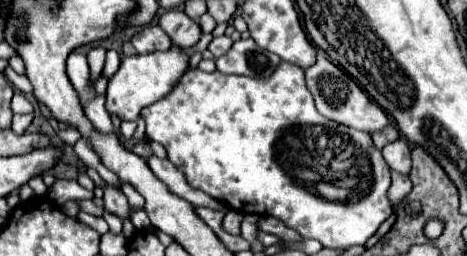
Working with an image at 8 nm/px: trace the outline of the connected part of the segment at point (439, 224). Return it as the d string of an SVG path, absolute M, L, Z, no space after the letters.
M433 217L433 219L429 219L429 221L425 223L423 233L425 233L425 237L427 237L427 239L437 239L437 237L443 233L443 229L445 229L443 221L439 221L437 217Z

